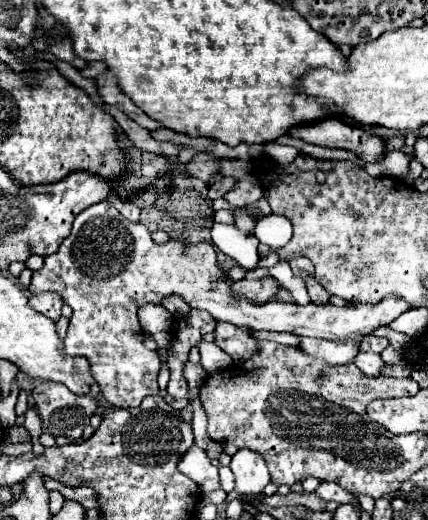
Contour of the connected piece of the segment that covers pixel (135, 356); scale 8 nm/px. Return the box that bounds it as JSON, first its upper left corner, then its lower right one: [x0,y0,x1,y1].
[28,200,408,408]

